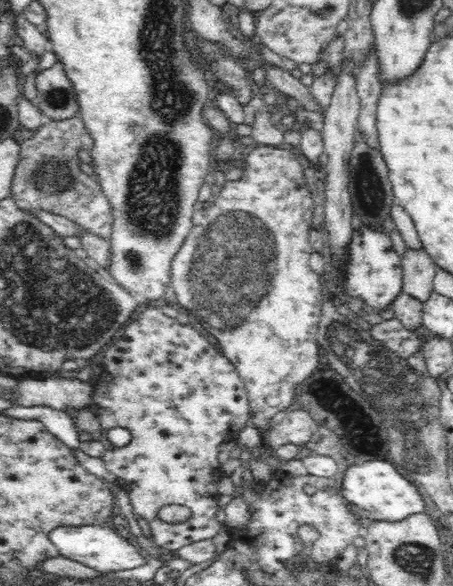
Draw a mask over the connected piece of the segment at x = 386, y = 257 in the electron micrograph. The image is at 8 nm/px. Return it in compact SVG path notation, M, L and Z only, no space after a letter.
M362 225L352 234L350 245L347 247L347 262L343 267L343 291L350 298L360 297L372 311L380 312L389 309L395 297L403 288L403 273L401 255L392 246L388 233L374 226Z

